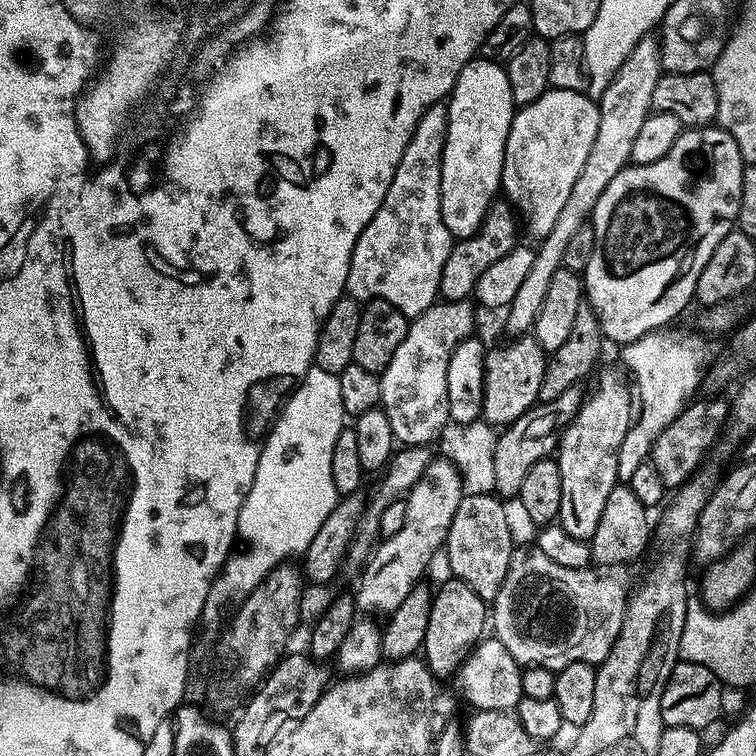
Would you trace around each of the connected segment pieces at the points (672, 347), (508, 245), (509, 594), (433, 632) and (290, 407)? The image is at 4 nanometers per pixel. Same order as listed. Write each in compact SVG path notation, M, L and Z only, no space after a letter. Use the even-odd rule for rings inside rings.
M672 330L647 332L642 338L623 345L622 348L624 364L629 372L627 375L636 379L634 392L638 397L638 411L628 428L626 438L622 438L622 446L618 446L616 478L620 482L628 481L630 474L634 474L634 470L638 470L638 466L642 466L651 457L652 443L697 395L696 387L701 387L706 369L713 359L712 348L703 340L705 337L699 331L668 331Z
M496 202L488 209L480 229L465 240L456 240L450 254L446 258L446 266L442 266L439 295L448 302L464 302L475 293L478 278L482 278L482 270L498 262L502 254L510 254L510 250L518 243L516 237L517 213L511 204Z
M513 547L512 553L510 554L510 566L506 566L506 578L502 578L502 586L498 590L498 594L490 601L490 632L495 640L500 642L502 646L510 652L510 658L516 660L517 664L523 666L525 669L545 668L547 672L555 674L561 672L561 670L571 664L599 666L599 664L608 657L618 636L620 623L622 622L624 611L628 605L630 584L628 588L628 580L624 577L625 569L623 567L617 566L603 570L596 566L587 567L588 568L567 568L566 565L559 564L556 560L551 560L540 548Z
M448 578L448 581L439 589L435 589L432 605L430 606L430 622L426 622L426 638L422 649L422 659L428 666L429 672L433 677L451 677L460 665L464 663L468 653L480 643L486 632L486 602L470 590L462 581L455 578Z
M315 366L309 368L304 379L292 391L292 395L284 401L265 439L264 449L258 458L254 482L238 514L238 550L229 555L219 576L213 580L212 589L208 591L209 605L224 604L227 600L239 601L256 589L268 577L270 570L293 558L303 557L314 539L314 534L321 529L322 522L330 516L338 501L334 478L330 478L330 458L334 454L334 442L338 442L338 434L345 426L340 377Z

